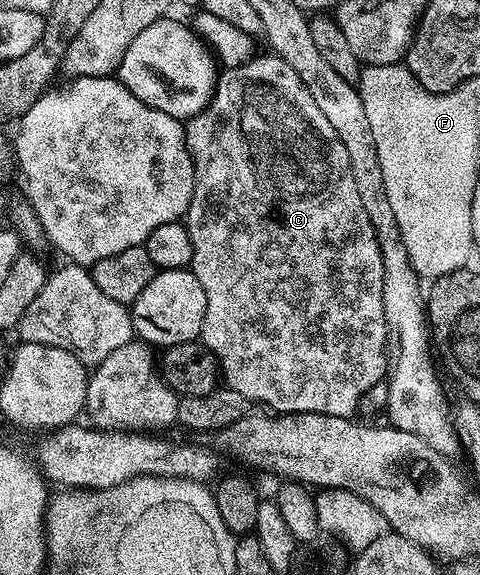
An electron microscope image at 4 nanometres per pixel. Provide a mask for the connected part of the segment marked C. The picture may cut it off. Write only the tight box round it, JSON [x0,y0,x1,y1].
[186,56,390,418]

